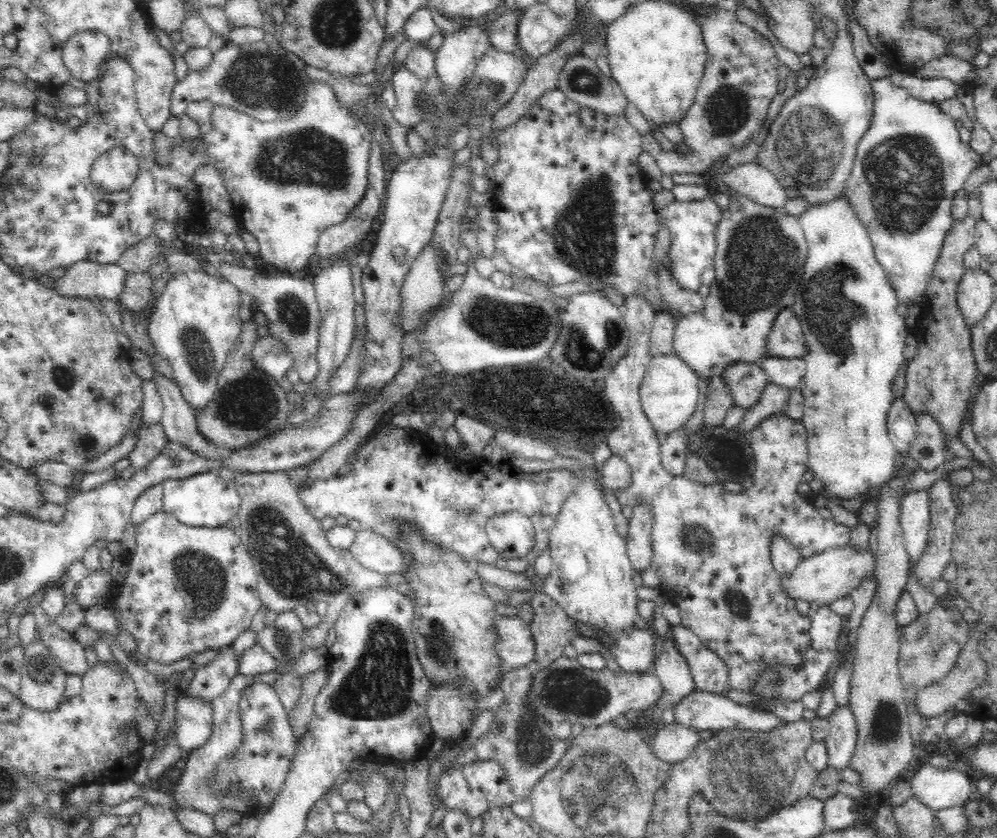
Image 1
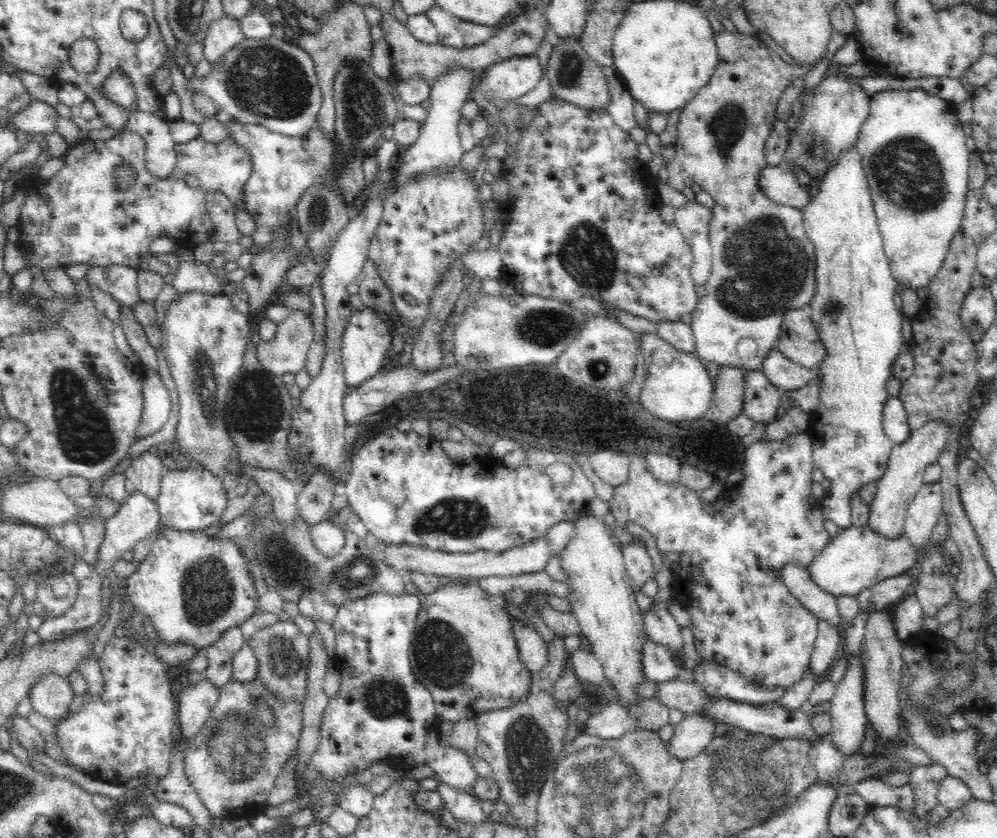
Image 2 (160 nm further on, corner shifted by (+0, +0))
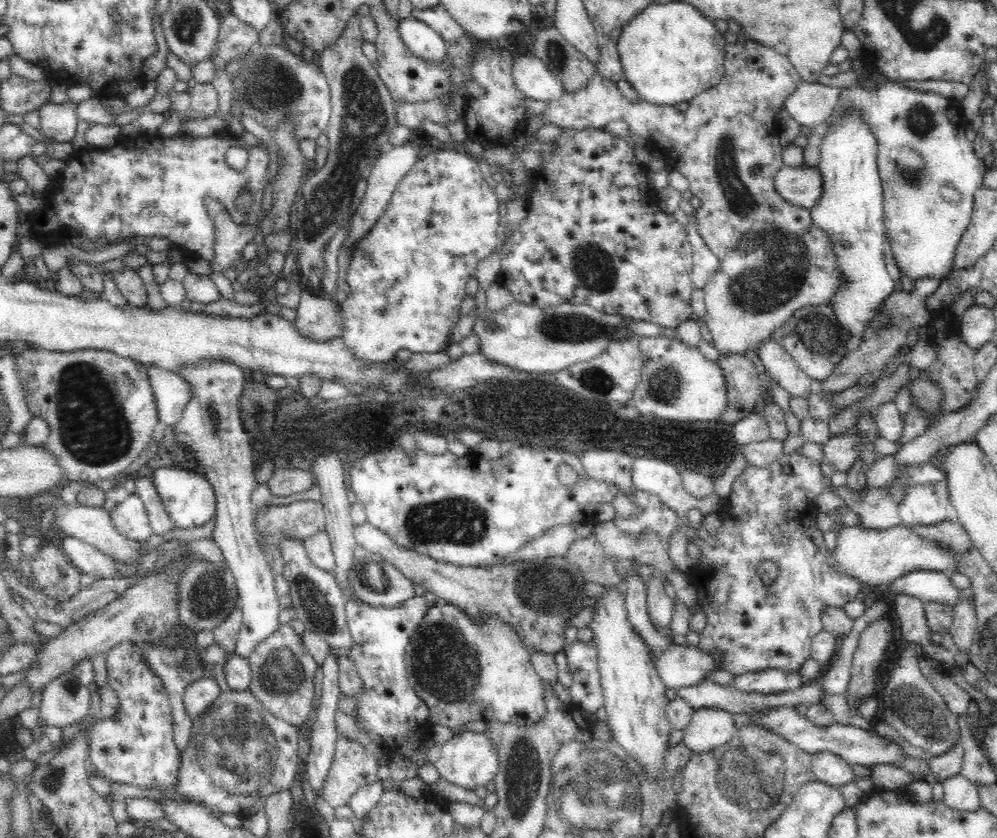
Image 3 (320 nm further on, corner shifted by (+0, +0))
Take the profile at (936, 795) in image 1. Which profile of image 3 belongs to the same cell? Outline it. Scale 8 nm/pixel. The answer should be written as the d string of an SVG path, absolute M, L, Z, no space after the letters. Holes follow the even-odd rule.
M960 773L943 781L943 801L954 810L975 811L981 807L976 784Z

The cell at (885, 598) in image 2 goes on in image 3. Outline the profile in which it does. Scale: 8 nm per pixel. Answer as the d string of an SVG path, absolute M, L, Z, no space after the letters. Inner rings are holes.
M915 570L903 574L889 584L889 594L910 594L923 603L948 605L952 609L961 599L961 591L950 579L950 574L935 570Z

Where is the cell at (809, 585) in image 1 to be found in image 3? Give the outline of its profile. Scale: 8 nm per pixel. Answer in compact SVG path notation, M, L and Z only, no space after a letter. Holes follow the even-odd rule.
M902 524L886 530L860 528L858 525L844 526L837 534L832 555L834 569L838 573L849 574L855 581L870 588L890 584L894 579L915 570L935 570L947 574L959 572L957 554L947 548L943 541L924 538Z

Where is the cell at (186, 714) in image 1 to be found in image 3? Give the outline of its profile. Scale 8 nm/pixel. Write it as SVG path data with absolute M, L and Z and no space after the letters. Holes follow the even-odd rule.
M202 678L188 685L183 696L187 713L192 719L204 714L220 693L216 680L210 678Z

